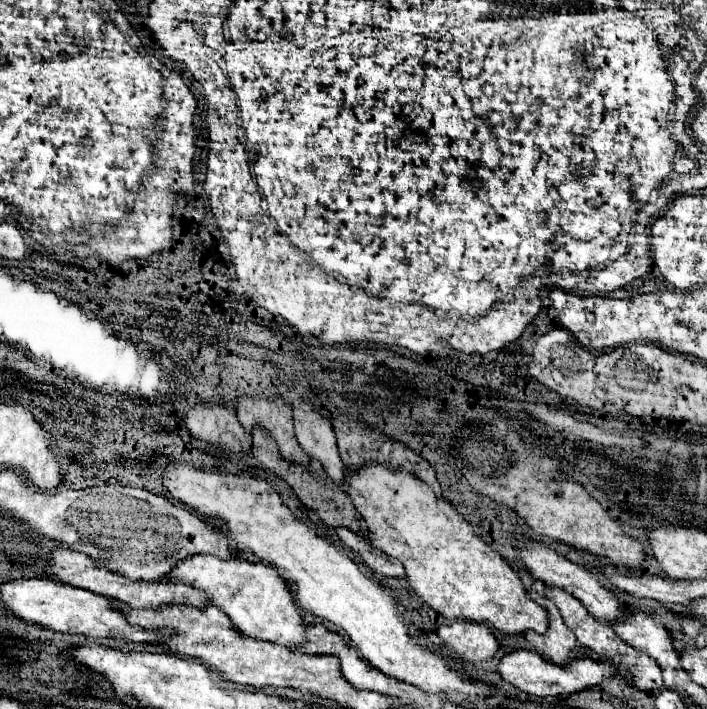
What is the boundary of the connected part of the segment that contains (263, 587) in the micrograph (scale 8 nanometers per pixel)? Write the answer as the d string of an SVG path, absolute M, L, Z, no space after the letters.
M194 555L176 563L168 581L186 583L204 591L212 605L222 609L242 631L242 635L272 641L292 649L304 643L304 619L294 603L292 591L270 565L248 563L244 559L222 561L214 555Z

